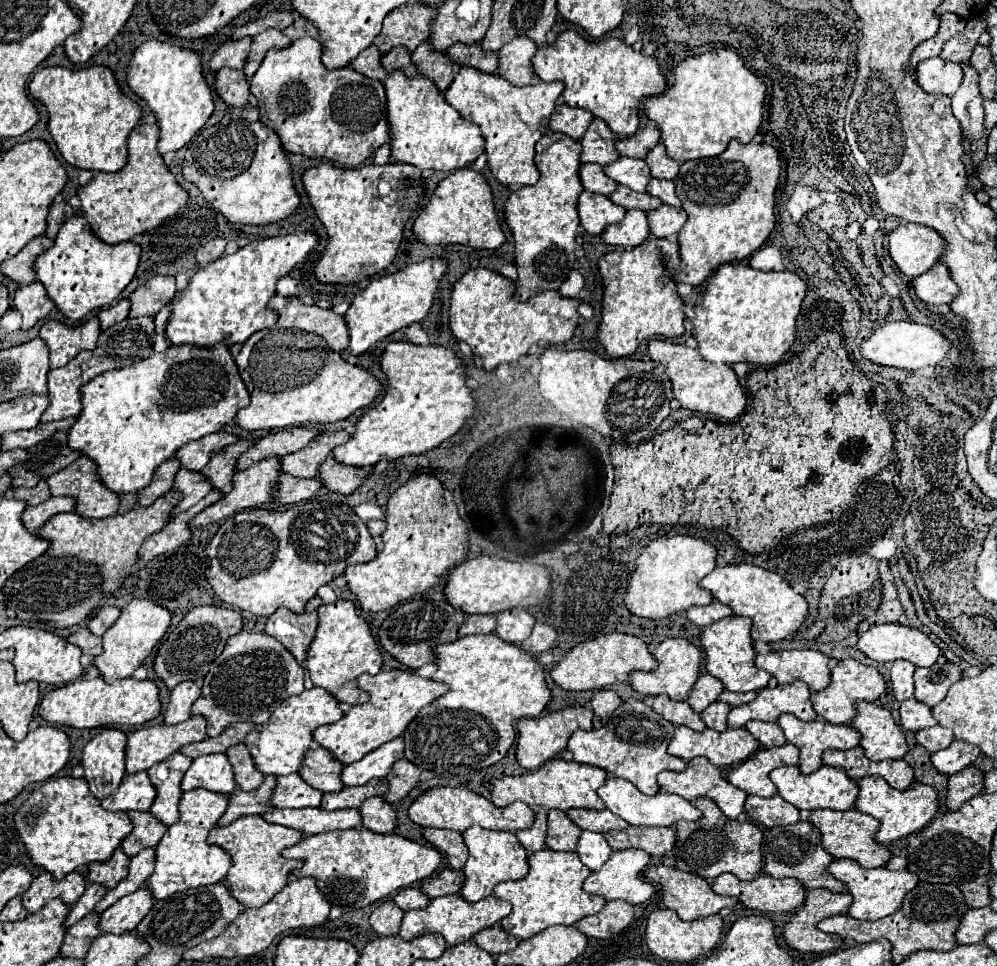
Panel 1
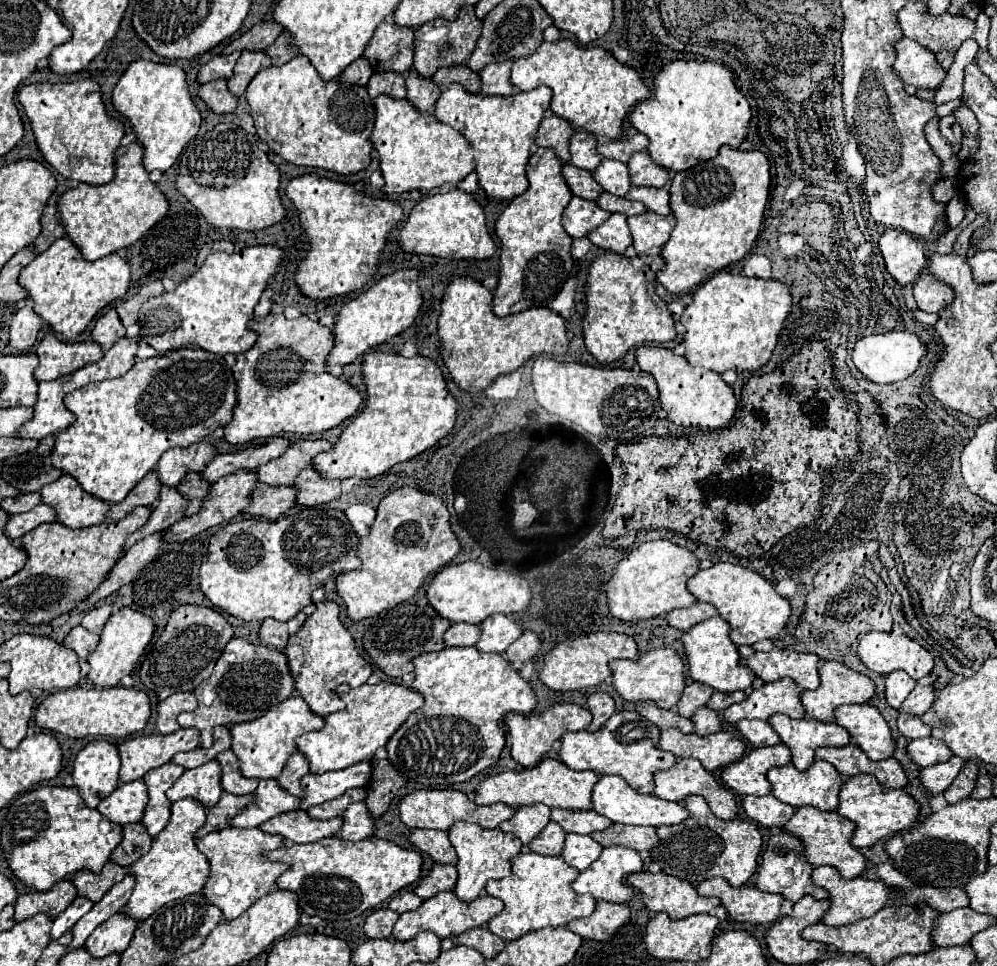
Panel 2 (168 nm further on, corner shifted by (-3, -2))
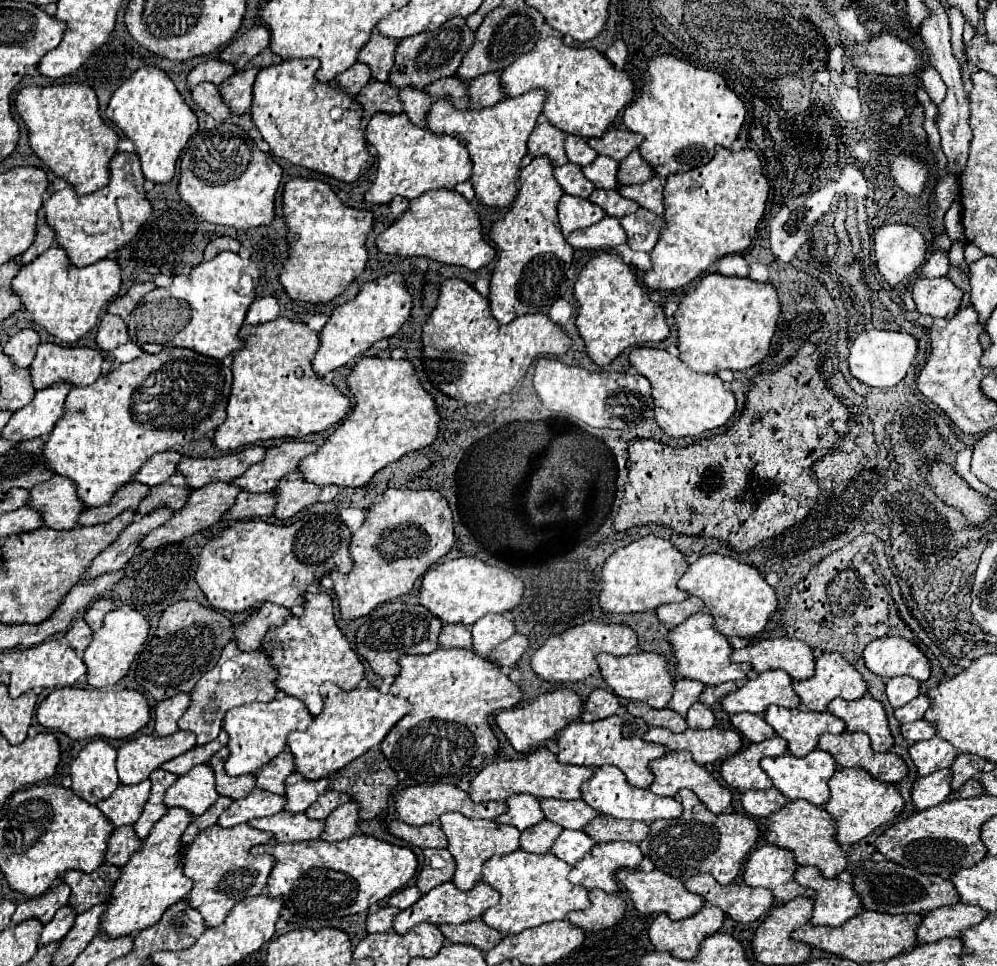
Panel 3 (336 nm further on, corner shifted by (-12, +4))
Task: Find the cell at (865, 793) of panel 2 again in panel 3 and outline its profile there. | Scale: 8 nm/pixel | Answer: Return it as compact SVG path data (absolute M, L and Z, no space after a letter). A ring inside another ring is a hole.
M838 768L828 782L830 786L830 800L822 806L832 820L836 822L836 840L842 846L850 846L876 828L892 822L904 808L904 800L894 784L884 784L874 780L870 774L862 772L862 768Z

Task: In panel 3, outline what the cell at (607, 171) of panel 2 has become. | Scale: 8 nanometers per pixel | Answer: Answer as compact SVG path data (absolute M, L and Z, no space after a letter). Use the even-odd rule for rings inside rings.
M598 156L592 164L582 168L584 176L596 188L604 188L604 190L614 190L616 188L616 170L618 170L618 162L610 160L608 156Z

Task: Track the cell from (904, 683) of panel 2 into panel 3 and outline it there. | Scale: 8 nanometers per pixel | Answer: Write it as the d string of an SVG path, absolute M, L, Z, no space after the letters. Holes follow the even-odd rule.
M898 676L894 680L886 682L886 696L892 708L900 708L914 700L920 694L920 684L918 680L910 680L910 676Z

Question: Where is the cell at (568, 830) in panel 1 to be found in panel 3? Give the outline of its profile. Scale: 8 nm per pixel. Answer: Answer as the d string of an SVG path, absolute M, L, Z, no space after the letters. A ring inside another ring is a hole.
M542 820L536 826L530 826L520 834L520 848L524 852L532 852L532 854L550 852L550 844L554 844L554 840L560 836L560 832L562 832L562 828L558 828L558 824L554 824L550 820Z

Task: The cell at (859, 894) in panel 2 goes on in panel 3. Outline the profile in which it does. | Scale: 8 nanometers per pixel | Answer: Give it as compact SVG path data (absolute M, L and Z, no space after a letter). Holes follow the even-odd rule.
M798 866L794 872L794 882L800 886L816 890L814 910L810 924L812 926L840 926L858 912L862 912L862 902L850 882L842 882L836 878L822 878L818 868Z

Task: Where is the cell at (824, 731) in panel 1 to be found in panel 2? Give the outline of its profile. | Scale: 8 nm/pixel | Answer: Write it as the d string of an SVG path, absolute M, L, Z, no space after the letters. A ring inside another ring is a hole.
M775 714L773 718L769 718L769 724L771 724L773 730L779 734L781 742L783 742L785 746L789 746L789 750L791 750L791 754L793 754L793 760L791 760L791 762L793 762L793 766L795 766L797 770L807 770L807 768L815 762L815 750L821 748L821 746L847 746L847 744L851 744L851 734L849 734L845 728L841 728L839 724L835 724L835 722L825 724L825 722L807 720L807 718L803 718L803 720L793 720L793 718L789 718L789 716Z

